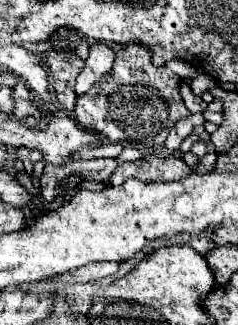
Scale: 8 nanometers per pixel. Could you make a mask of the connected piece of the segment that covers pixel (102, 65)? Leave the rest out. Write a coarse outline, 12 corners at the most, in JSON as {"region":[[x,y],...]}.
{"region":[[90,44],[90,56],[76,78],[76,94],[90,90],[114,66],[114,48]]}

